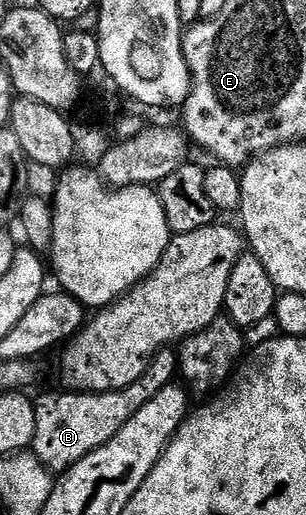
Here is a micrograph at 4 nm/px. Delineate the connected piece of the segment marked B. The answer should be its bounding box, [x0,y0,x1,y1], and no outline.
[32,348,179,472]

